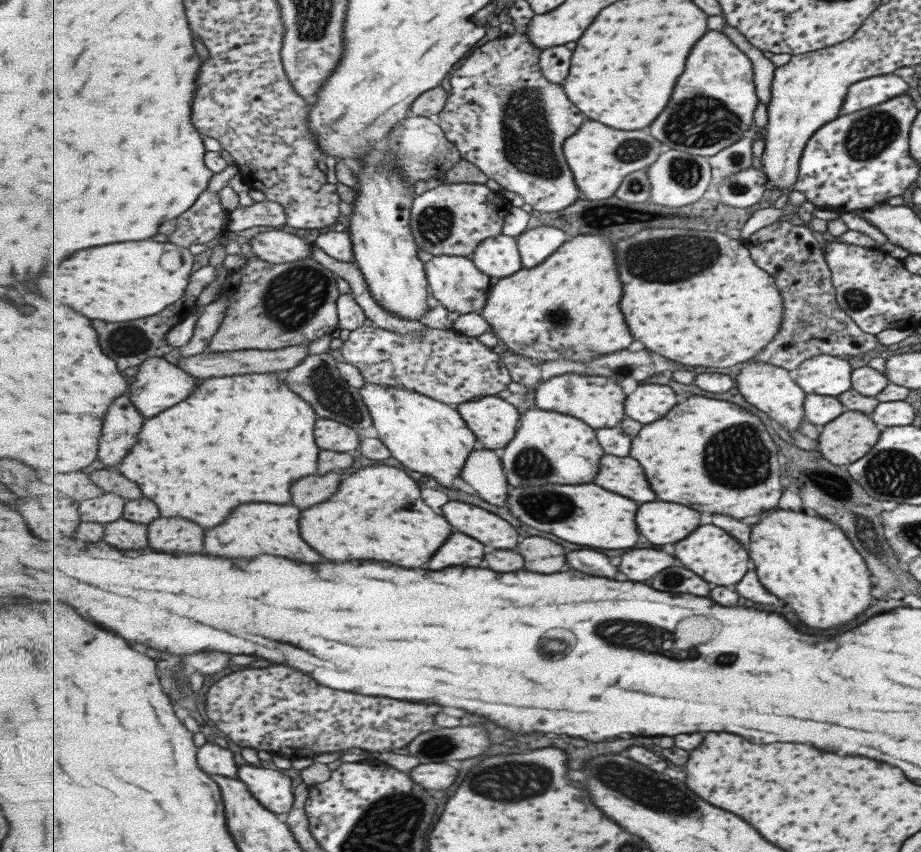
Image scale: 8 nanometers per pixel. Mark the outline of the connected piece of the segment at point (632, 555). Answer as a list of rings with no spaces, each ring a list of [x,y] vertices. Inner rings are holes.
[[[633,550],[629,554],[623,556],[623,564],[619,566],[623,574],[627,574],[629,580],[635,582],[645,582],[649,578],[653,578],[659,570],[671,568],[675,564],[681,564],[675,556],[661,552],[661,550]]]

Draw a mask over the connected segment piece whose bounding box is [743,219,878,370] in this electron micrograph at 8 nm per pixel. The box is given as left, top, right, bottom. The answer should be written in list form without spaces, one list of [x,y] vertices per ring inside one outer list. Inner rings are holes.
[[[777,219],[774,223],[755,231],[753,236],[745,238],[743,244],[750,248],[751,256],[754,257],[759,267],[776,278],[775,283],[783,294],[783,302],[785,302],[783,308],[787,310],[783,314],[783,322],[781,322],[781,330],[779,330],[777,340],[773,340],[773,344],[769,344],[759,356],[755,356],[753,362],[765,362],[787,370],[797,370],[803,362],[811,359],[811,356],[843,356],[843,354],[853,356],[853,354],[861,354],[861,352],[869,350],[875,351],[875,346],[878,345],[875,336],[863,332],[835,302],[835,289],[830,279],[831,273],[829,273],[827,263],[823,260],[821,244],[811,234],[811,228],[805,227],[805,225],[791,224],[789,220]],[[813,316],[815,316],[815,340],[811,342],[811,336],[813,336],[811,318]]]

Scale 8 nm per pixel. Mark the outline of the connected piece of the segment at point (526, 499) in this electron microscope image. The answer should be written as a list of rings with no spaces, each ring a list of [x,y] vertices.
[[[545,484],[545,486],[510,486],[507,506],[521,522],[551,532],[567,542],[591,548],[635,548],[641,540],[637,526],[639,504],[627,496],[609,492],[597,484]]]

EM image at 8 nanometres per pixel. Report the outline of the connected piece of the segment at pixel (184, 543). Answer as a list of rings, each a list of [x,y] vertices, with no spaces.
[[[159,518],[151,526],[151,548],[161,552],[183,552],[183,554],[203,554],[205,530],[183,518]]]

